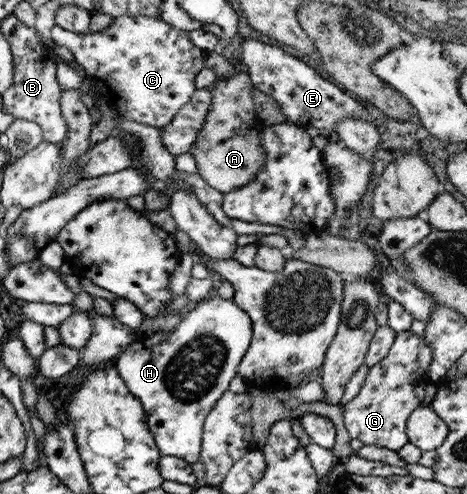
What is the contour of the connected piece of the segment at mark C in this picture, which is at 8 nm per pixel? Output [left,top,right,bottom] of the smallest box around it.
[49,16,207,128]

